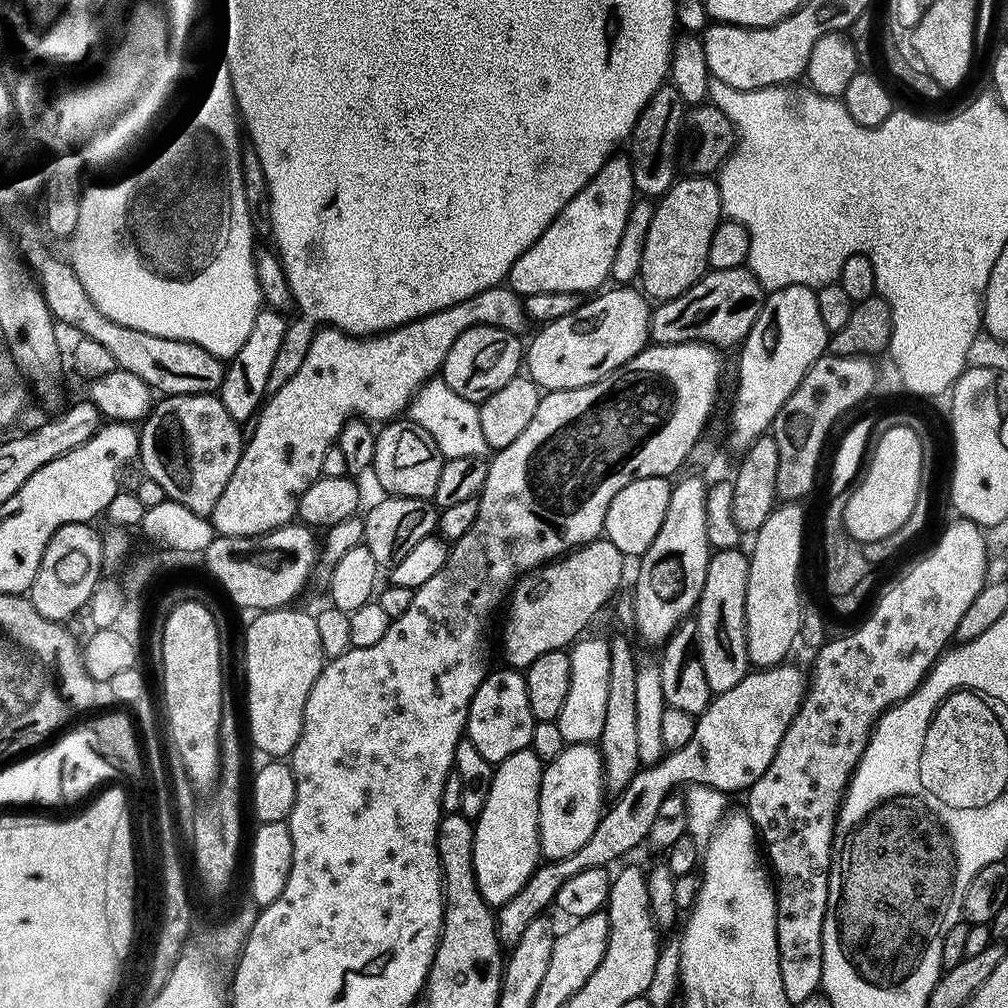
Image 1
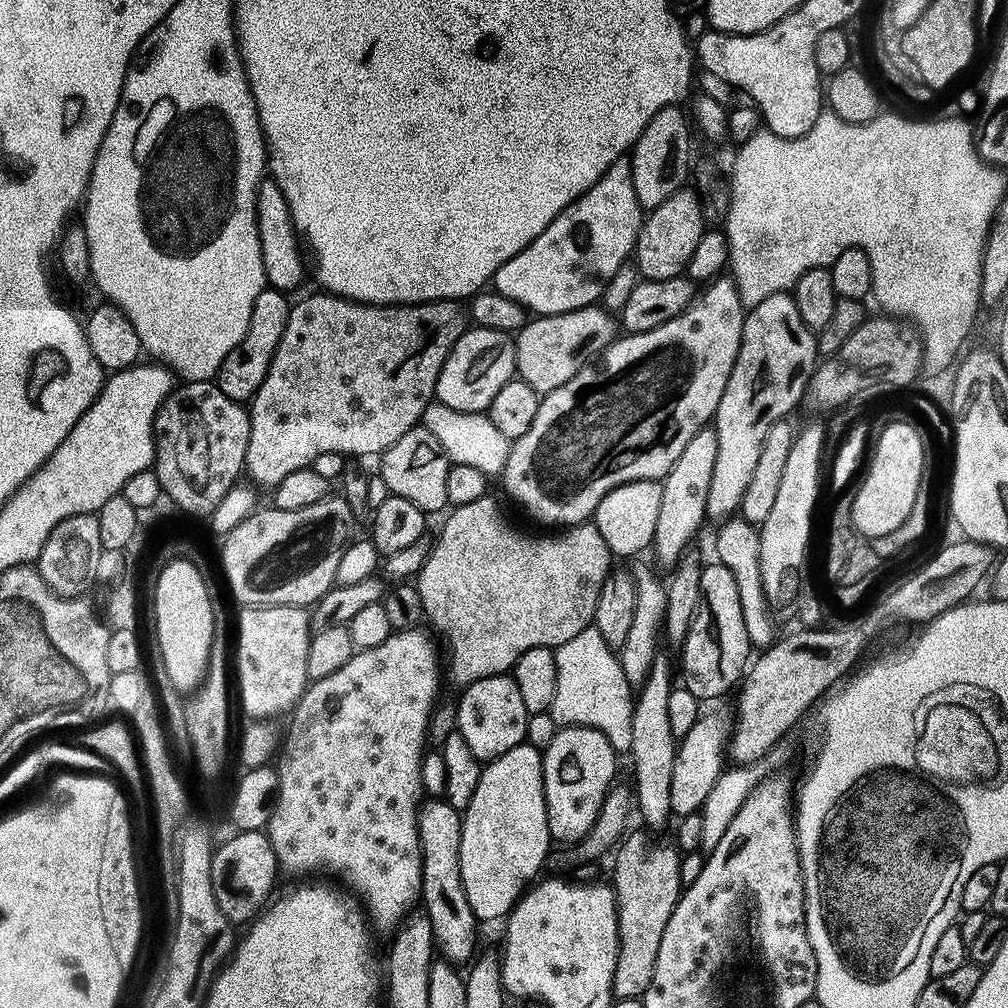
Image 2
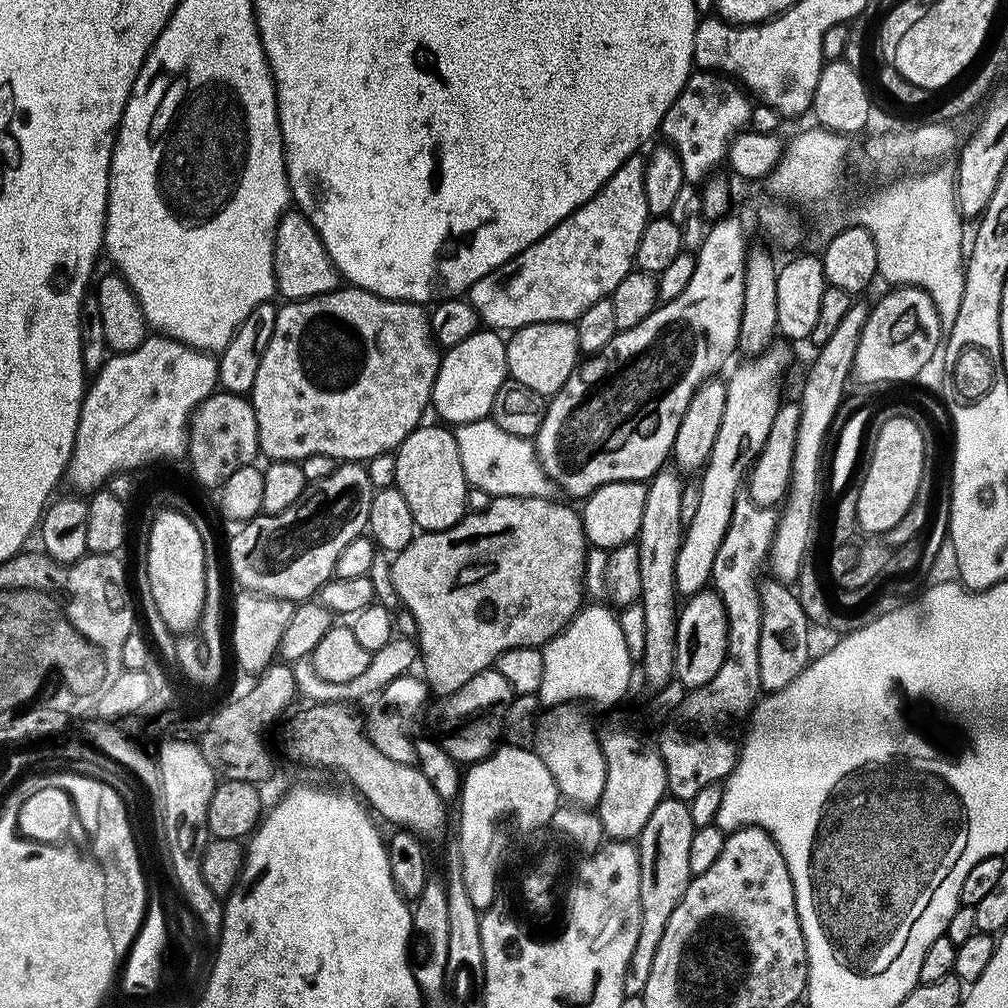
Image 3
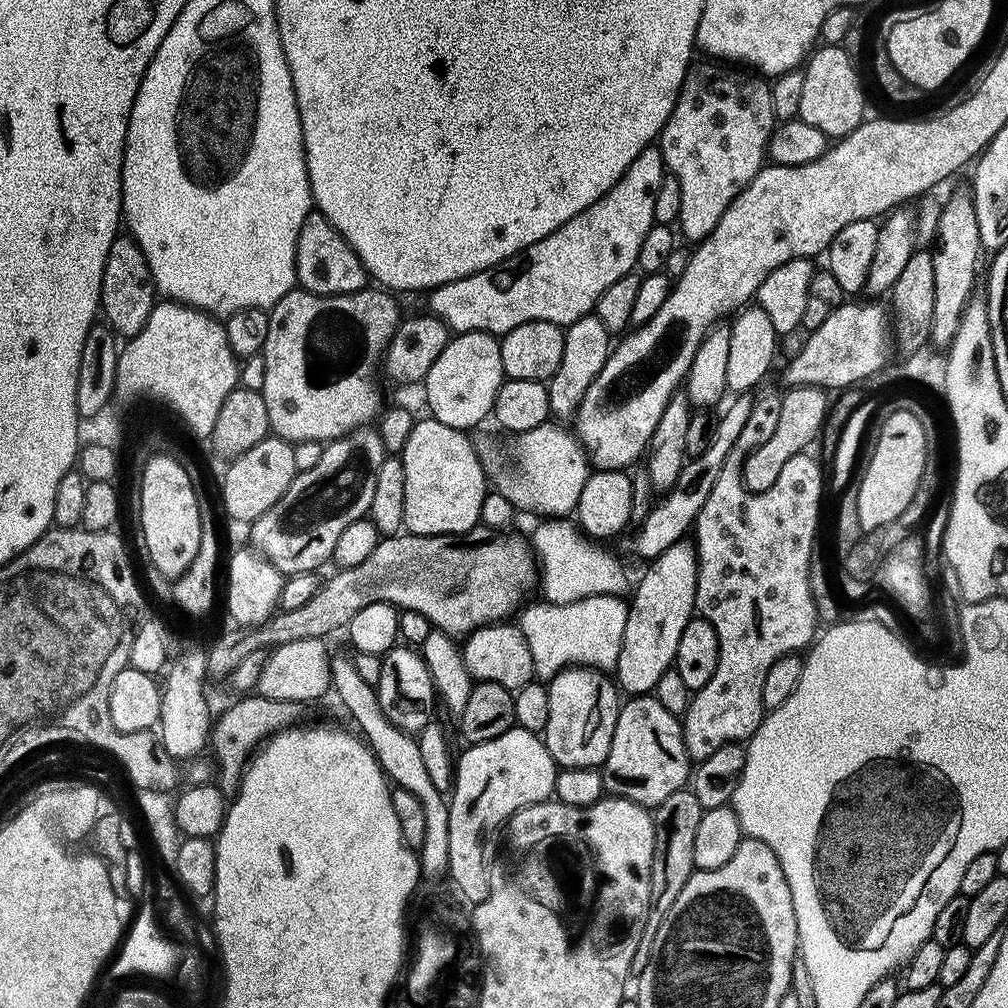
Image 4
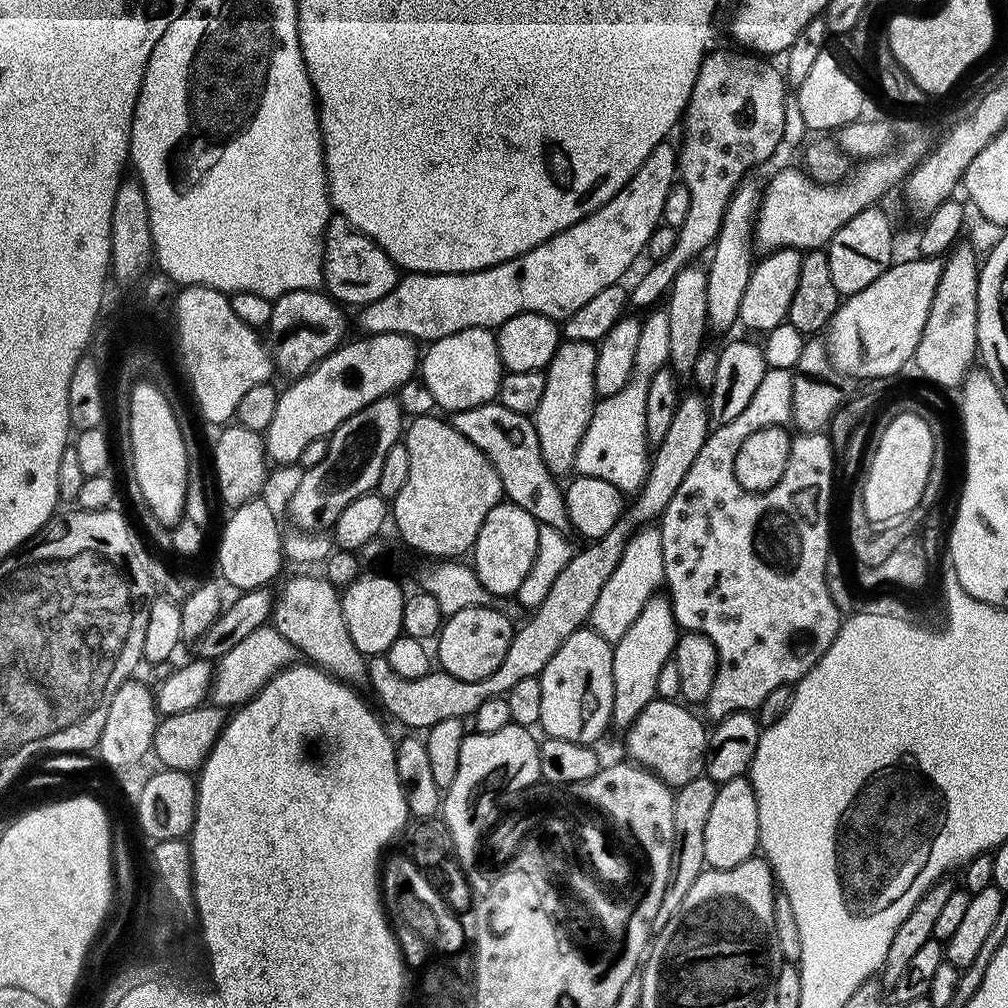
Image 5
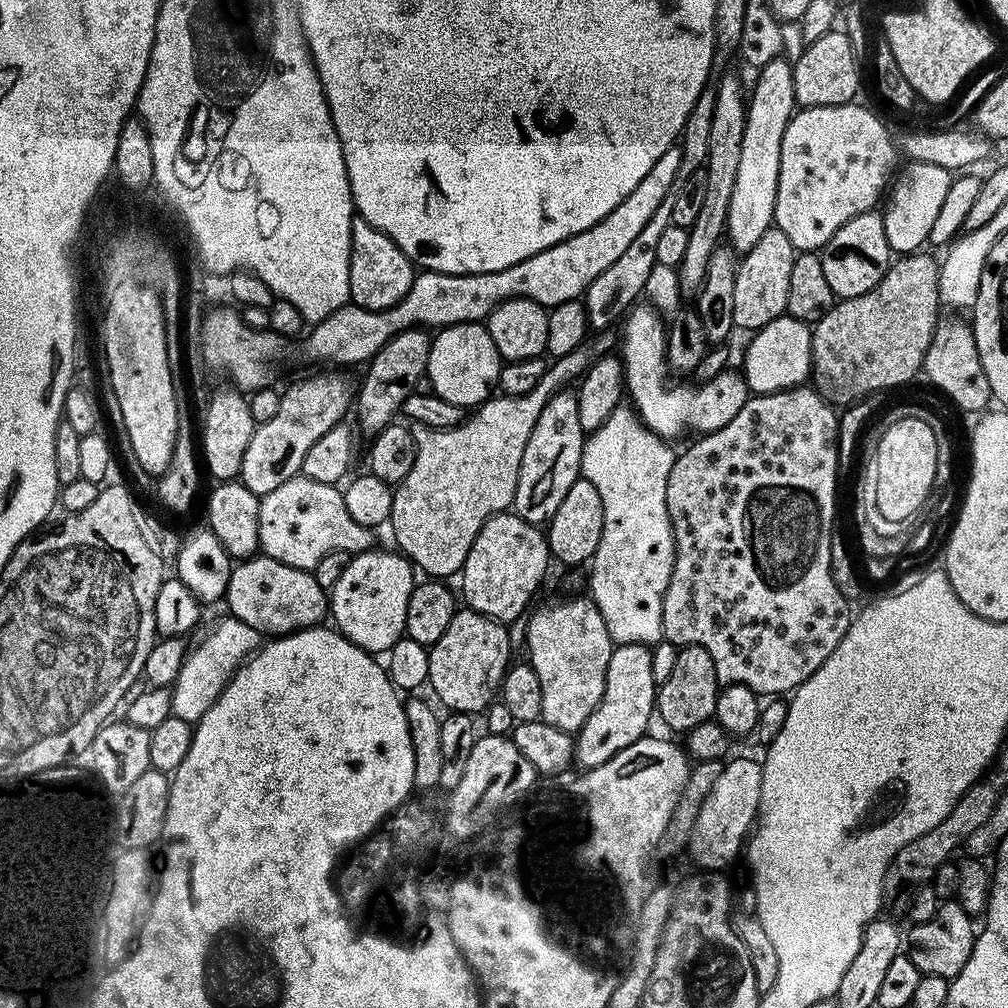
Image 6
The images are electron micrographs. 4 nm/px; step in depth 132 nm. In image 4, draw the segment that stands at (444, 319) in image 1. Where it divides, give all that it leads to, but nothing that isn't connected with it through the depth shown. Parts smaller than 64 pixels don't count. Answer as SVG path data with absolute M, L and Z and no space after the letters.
M369 286L337 296L319 296L313 292L293 290L285 294L268 312L270 330L262 353L268 427L281 440L299 442L337 440L356 428L371 425L381 415L380 388L376 385L376 367L381 367L388 343L394 338L402 319L397 297L380 286Z

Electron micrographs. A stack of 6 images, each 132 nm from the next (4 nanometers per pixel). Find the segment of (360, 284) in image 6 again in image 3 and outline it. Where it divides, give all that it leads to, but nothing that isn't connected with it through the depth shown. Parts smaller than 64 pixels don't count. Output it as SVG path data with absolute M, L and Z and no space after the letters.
M299 210L285 212L276 227L274 238L274 274L276 290L285 301L305 300L311 296L321 296L341 287L340 271L334 266L322 238L314 225Z

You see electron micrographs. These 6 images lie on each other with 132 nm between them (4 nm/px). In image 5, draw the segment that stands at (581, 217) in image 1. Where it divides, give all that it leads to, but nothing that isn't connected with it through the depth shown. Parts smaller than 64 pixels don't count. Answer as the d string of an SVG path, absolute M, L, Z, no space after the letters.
M665 142L654 146L654 150L650 150L650 158L642 162L628 185L618 190L618 194L614 194L614 198L598 210L520 256L477 272L409 272L401 275L390 294L359 309L360 324L365 328L363 331L374 336L402 334L417 342L431 342L471 328L495 330L514 318L514 314L523 312L537 312L557 322L570 318L570 314L574 314L574 310L580 309L585 302L590 302L594 294L606 290L606 286L621 283L628 267L647 249L650 234L661 223L666 194L670 194L670 186L678 180L678 152L670 145Z

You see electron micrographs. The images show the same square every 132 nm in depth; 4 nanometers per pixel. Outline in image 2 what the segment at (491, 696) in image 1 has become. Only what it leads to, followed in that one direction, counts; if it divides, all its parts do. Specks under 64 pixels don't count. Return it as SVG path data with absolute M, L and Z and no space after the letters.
M511 675L491 676L482 678L478 682L467 685L460 696L460 704L455 705L456 710L456 731L460 732L474 758L481 762L497 760L506 750L514 750L514 746L523 744L526 741L526 722L530 713L522 702L522 694L518 690L518 682L512 680Z

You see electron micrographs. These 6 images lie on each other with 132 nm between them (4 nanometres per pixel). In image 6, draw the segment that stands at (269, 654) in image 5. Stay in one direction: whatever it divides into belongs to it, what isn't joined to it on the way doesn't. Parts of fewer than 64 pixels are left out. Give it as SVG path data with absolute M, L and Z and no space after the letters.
M225 616L226 618L218 621L200 640L200 642L192 649L187 651L182 668L179 670L178 678L171 687L171 715L182 718L191 724L199 721L207 710L214 704L220 696L222 690L228 685L229 678L242 665L248 655L256 651L262 642L262 634L252 626L242 622L233 616Z

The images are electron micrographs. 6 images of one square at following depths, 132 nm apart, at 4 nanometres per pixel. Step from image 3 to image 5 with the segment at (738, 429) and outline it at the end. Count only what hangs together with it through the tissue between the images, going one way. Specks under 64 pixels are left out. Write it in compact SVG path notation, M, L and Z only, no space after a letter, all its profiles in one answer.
M654 594L646 602L642 614L634 618L630 630L622 634L622 638L615 641L612 649L612 682L614 700L612 702L611 723L627 729L629 724L638 718L644 707L657 699L656 686L658 674L668 660L673 659L678 639L678 625L672 616L672 602L667 595Z

